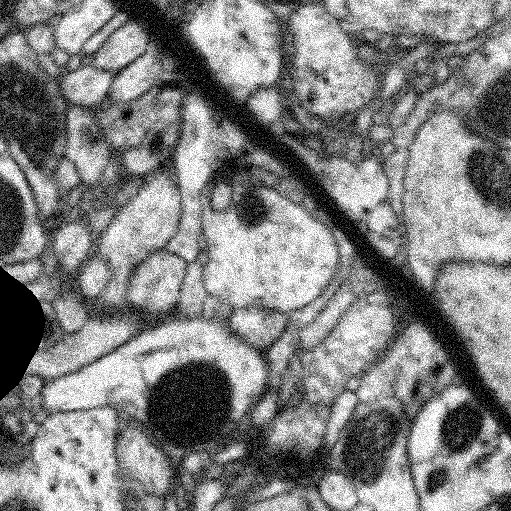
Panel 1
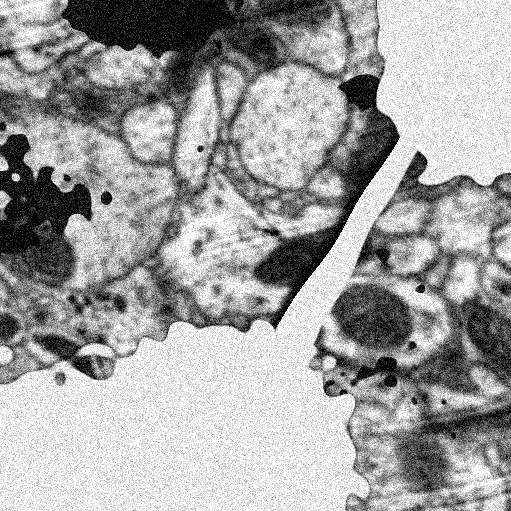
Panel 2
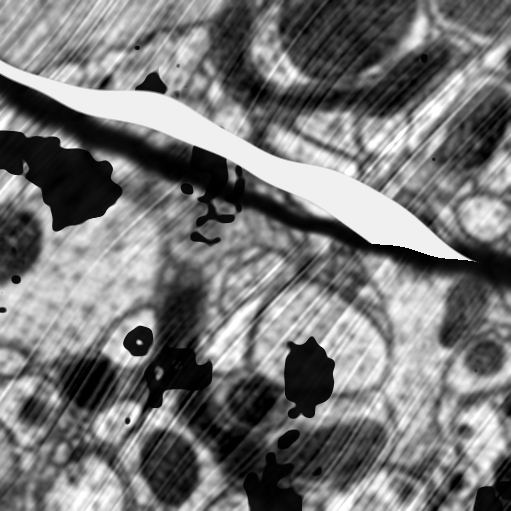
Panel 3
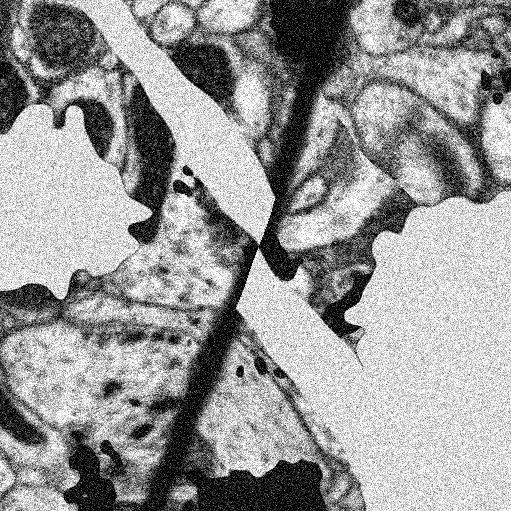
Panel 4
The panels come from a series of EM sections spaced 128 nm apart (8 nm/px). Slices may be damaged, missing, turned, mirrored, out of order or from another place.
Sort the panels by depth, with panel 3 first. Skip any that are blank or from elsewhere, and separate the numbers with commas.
3, 2, 4, 1

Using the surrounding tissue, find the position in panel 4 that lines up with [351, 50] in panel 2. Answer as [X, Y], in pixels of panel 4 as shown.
[383, 99]

